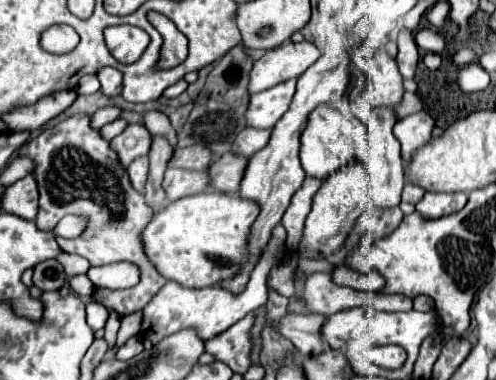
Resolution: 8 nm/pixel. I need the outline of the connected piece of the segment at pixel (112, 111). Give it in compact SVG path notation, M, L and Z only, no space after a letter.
M105 106L105 108L99 108L99 110L91 116L91 124L93 124L95 128L103 128L105 124L113 122L115 118L119 118L121 112L123 112L123 110L117 108L117 106Z

